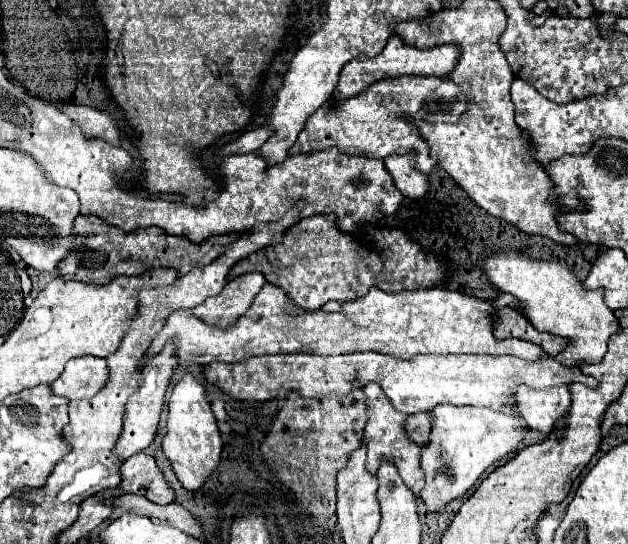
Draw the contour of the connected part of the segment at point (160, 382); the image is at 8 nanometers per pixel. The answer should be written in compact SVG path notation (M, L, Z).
M166 347L166 351L160 351L158 355L154 355L154 359L150 359L150 363L142 369L142 381L144 383L138 385L138 389L134 391L134 395L126 403L122 435L118 437L118 441L112 449L112 453L118 459L128 459L152 443L152 439L156 435L160 411L164 405L164 393L166 393L166 387L170 383L170 377L172 377L172 371L176 369L176 365L178 365L178 359L174 359L174 355L170 355L170 347Z

